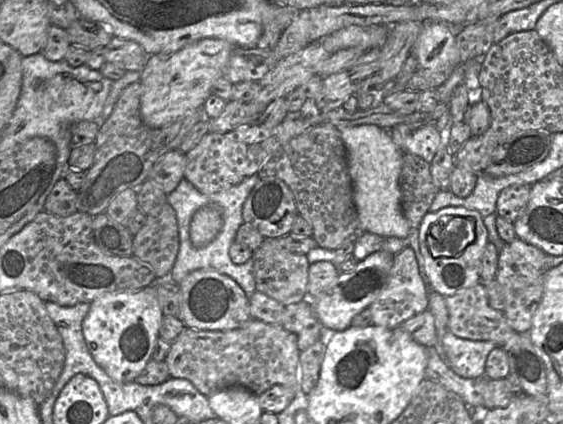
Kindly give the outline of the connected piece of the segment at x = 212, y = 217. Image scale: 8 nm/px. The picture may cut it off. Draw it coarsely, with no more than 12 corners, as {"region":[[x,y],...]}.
{"region":[[216,208],[198,209],[190,222],[194,247],[211,243],[223,227]]}

